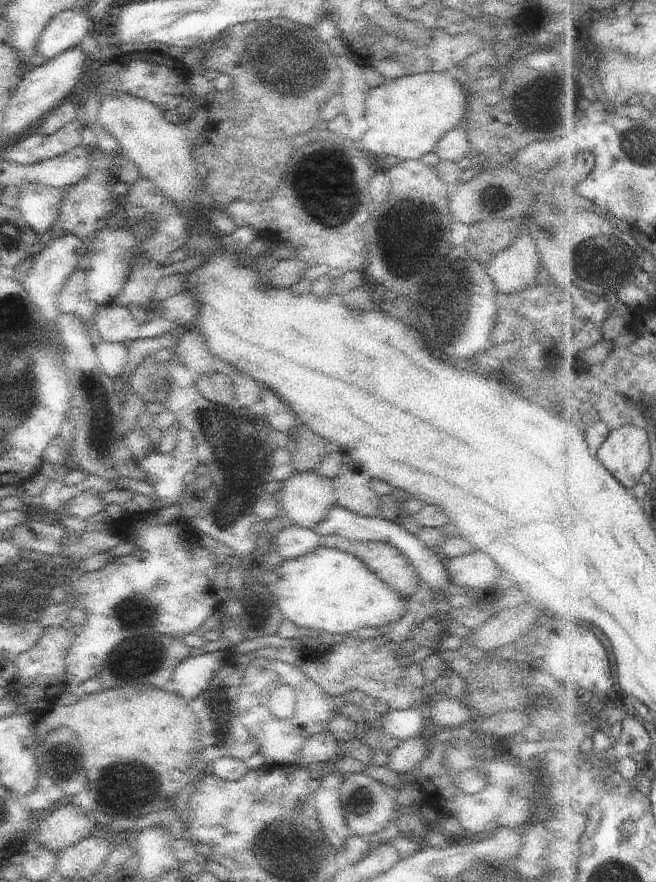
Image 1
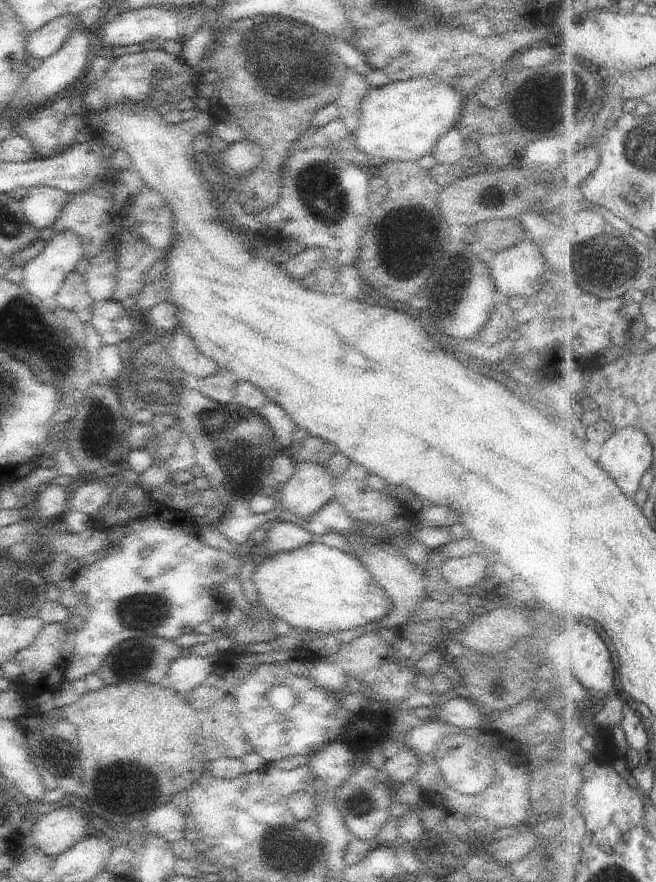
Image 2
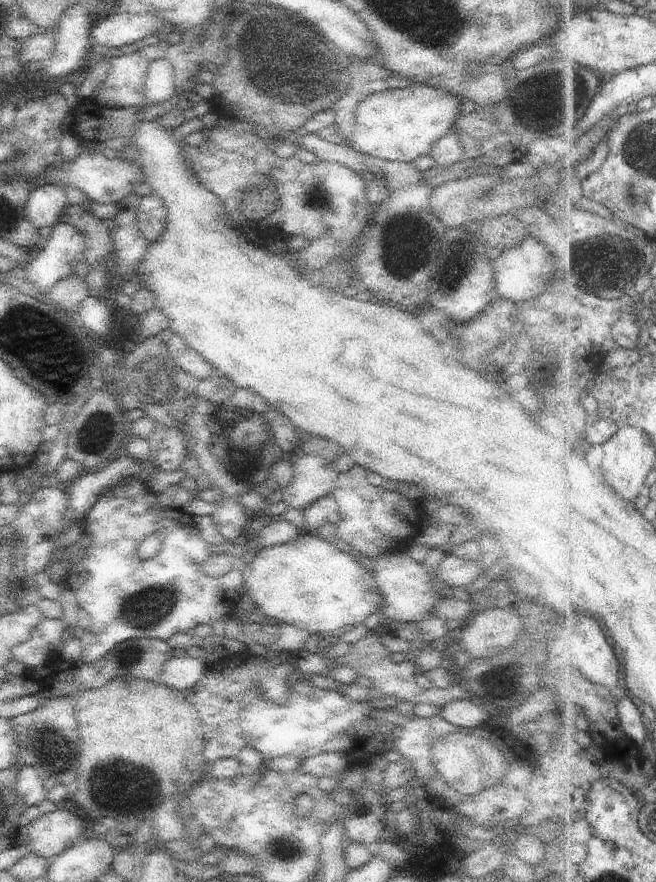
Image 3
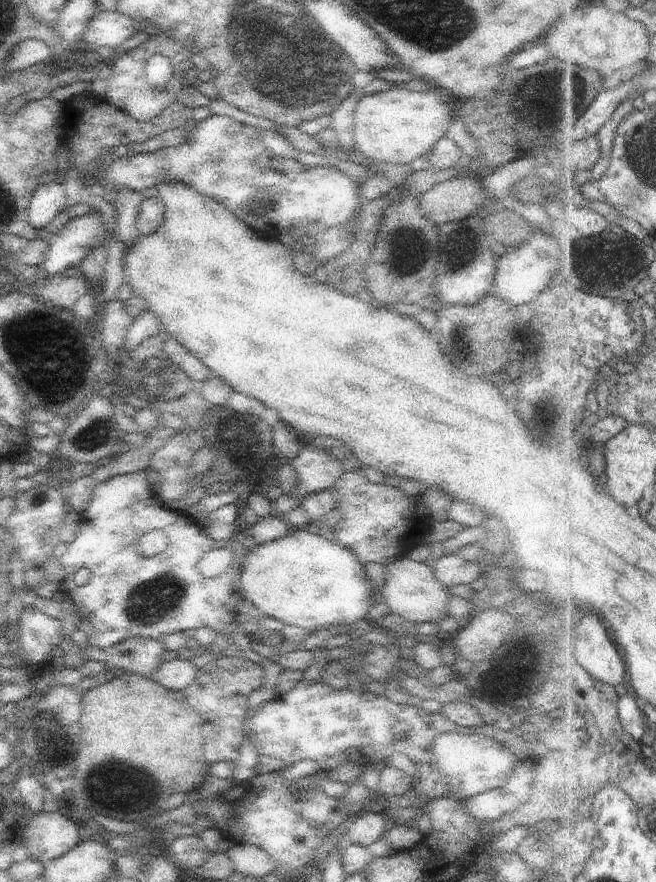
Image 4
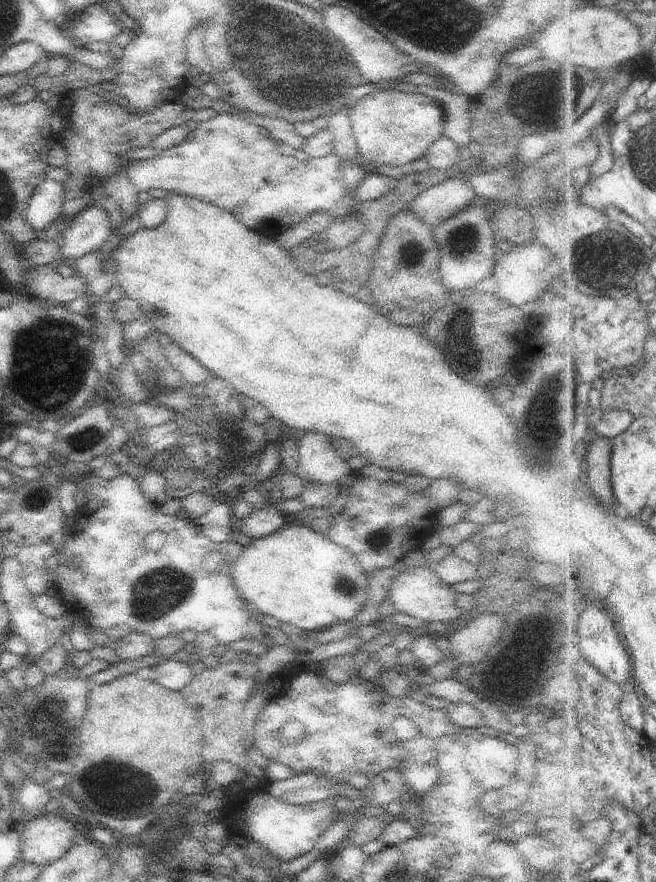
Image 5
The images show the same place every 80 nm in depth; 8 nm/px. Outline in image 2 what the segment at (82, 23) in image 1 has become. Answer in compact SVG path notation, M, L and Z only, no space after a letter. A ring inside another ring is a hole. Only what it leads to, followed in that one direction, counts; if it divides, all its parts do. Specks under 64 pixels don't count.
M70 14L50 20L26 38L24 42L26 53L33 58L45 60L63 44L68 32L79 23L81 18Z

